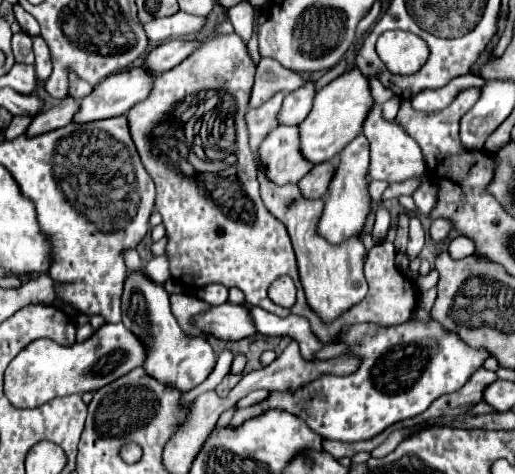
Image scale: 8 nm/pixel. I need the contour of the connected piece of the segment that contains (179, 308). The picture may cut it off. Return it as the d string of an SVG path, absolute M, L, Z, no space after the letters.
M171 294L171 310L175 320L179 322L179 326L183 328L185 334L189 336L201 336L207 338L207 334L203 334L201 330L195 330L195 326L191 326L191 318L195 318L195 314L203 314L203 310L209 310L211 304L199 300L197 296L191 294Z

